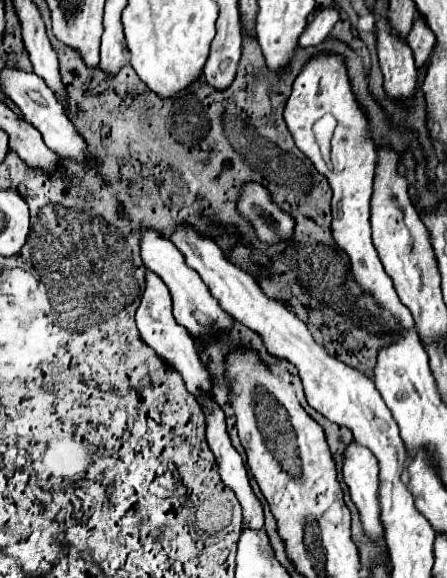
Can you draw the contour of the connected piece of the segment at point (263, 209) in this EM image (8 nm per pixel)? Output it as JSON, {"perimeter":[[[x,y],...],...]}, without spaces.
{"perimeter":[[[245,183],[245,187],[241,187],[237,211],[253,223],[253,231],[257,231],[257,237],[263,243],[293,239],[293,219],[275,207],[273,199],[269,199],[269,191],[265,191],[259,183]]]}

